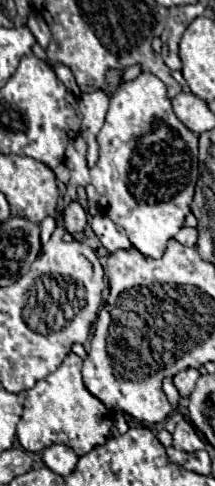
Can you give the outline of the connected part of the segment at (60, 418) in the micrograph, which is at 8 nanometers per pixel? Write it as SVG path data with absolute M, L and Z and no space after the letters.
M71 352L55 372L37 382L33 388L17 394L23 406L23 416L17 424L17 438L25 450L41 452L51 444L65 444L77 456L83 456L107 440L113 424L111 412L99 398L85 390L81 366L83 360Z

